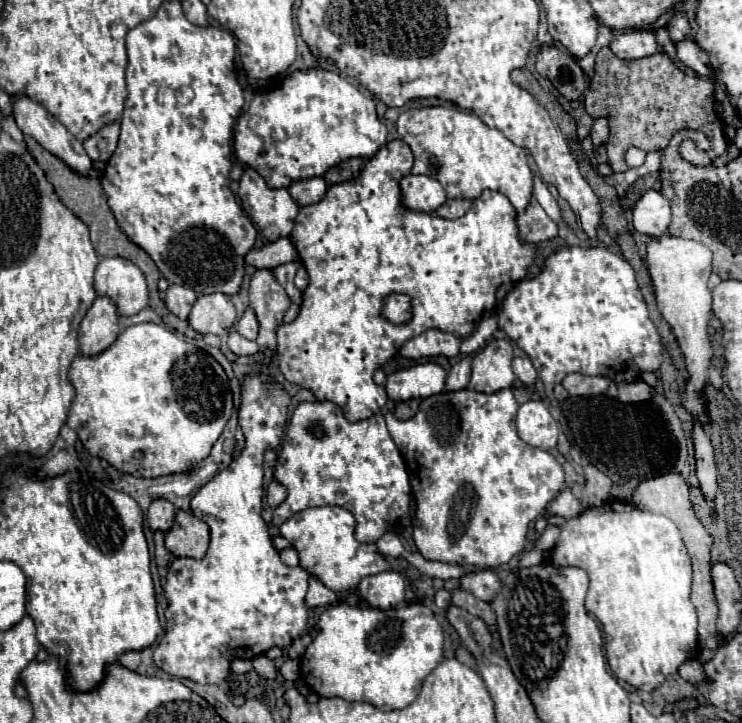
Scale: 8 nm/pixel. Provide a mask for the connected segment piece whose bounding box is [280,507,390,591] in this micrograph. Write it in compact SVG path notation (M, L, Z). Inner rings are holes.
M312 507L284 521L280 533L298 551L302 569L318 575L318 579L332 591L350 591L362 577L390 569L386 559L376 553L376 545L358 543L354 539L354 525L354 517L342 507Z

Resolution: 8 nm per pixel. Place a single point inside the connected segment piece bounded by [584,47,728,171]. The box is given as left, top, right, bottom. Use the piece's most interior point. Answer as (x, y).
(648, 99)

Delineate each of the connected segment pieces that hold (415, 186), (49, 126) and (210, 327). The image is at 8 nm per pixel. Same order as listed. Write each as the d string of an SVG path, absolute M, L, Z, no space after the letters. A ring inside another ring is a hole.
M406 175L400 183L402 203L416 211L436 211L446 201L446 191L434 177L426 175Z
M14 95L14 97L12 97L12 115L14 115L16 125L20 127L22 133L34 137L44 149L48 149L52 155L60 157L60 159L62 159L66 165L70 165L74 171L78 171L78 173L82 173L82 175L88 175L88 177L100 177L100 173L94 171L92 161L90 161L90 157L86 155L82 143L80 143L56 117L52 117L42 105L38 105L36 101L32 101L30 97Z
M210 293L198 297L188 315L188 323L202 335L206 333L224 335L232 329L234 321L236 321L236 309L230 297L224 293Z

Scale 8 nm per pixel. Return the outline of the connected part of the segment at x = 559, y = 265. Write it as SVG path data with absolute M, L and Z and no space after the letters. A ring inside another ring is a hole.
M564 247L546 259L546 267L536 279L520 281L498 307L500 329L532 359L538 377L544 383L548 401L558 407L554 387L570 373L606 375L612 381L634 381L642 371L656 371L662 363L662 343L654 323L648 317L644 297L638 289L634 269L626 259L604 247L582 249Z

